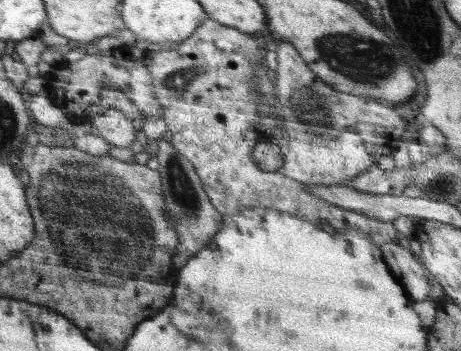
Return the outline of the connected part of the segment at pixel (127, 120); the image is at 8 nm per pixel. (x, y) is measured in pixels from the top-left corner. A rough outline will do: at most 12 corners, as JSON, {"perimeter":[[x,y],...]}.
{"perimeter":[[99,109],[95,133],[114,146],[130,148],[136,123],[121,110]]}

